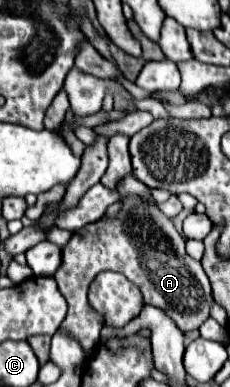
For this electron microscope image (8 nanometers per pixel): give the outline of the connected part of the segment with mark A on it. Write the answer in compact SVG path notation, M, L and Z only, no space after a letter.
M126 195L120 197L120 205L116 217L104 215L100 221L72 233L70 241L62 247L62 267L54 273L58 289L68 301L68 315L62 329L76 337L86 351L98 345L100 329L104 325L102 315L96 315L88 303L88 285L102 271L124 273L126 279L140 287L144 305L162 309L184 333L200 329L200 325L210 317L210 305L214 301L210 281L200 261L194 261L184 251L184 237L176 231L172 219L162 215L152 199Z

